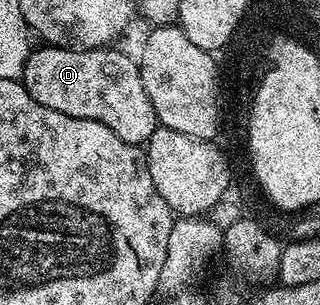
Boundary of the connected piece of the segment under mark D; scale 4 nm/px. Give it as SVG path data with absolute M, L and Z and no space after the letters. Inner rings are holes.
M40 46L31 51L24 65L22 79L26 92L38 100L38 104L46 104L46 108L54 108L54 112L66 112L66 116L74 116L82 120L94 120L98 124L106 124L114 136L135 146L147 144L150 136L158 128L154 104L150 104L150 96L146 96L146 88L142 85L140 63L135 57L123 54L116 48L79 48L71 50L68 46Z

